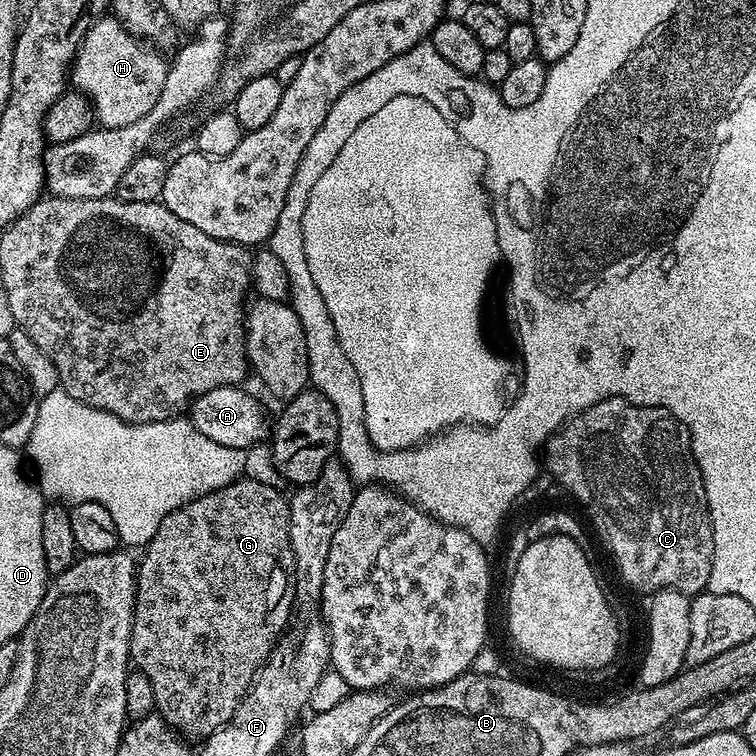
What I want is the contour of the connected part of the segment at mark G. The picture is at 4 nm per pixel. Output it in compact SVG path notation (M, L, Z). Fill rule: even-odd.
M247 478L235 480L221 488L215 488L204 496L197 496L188 504L182 505L178 510L166 514L162 518L162 526L158 526L158 534L143 549L138 560L136 573L136 605L132 619L132 633L130 634L130 650L128 655L131 663L146 678L150 678L150 686L154 686L154 702L156 712L175 730L185 741L203 742L210 734L214 734L238 710L244 695L252 687L256 673L268 662L281 639L280 631L288 624L288 615L294 609L293 576L295 574L294 552L290 544L290 510L289 497L280 493L279 487L263 485L262 482Z

